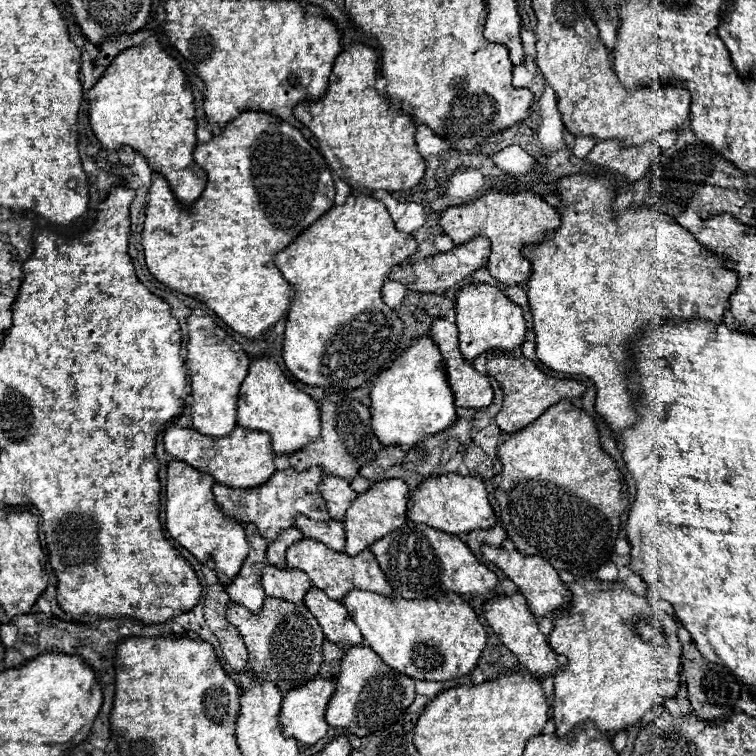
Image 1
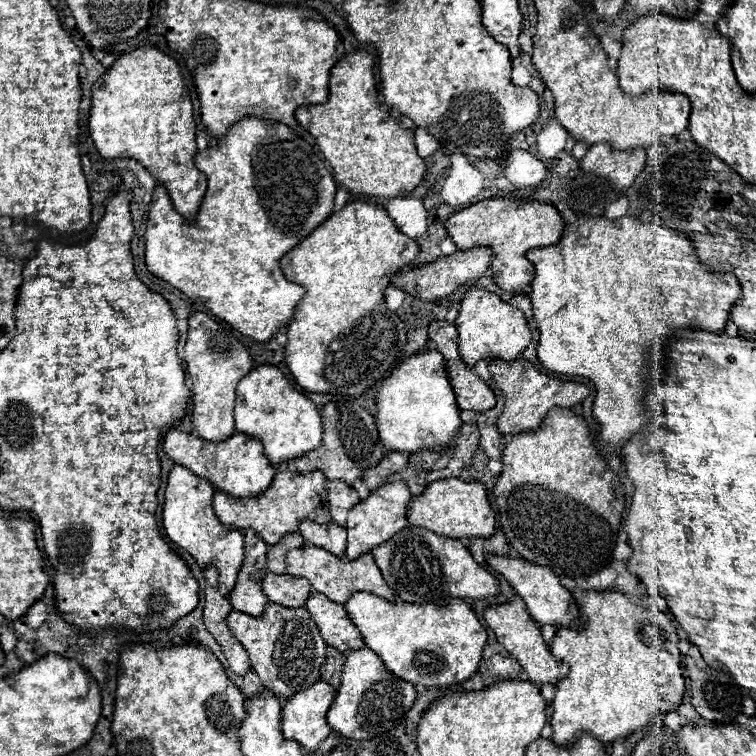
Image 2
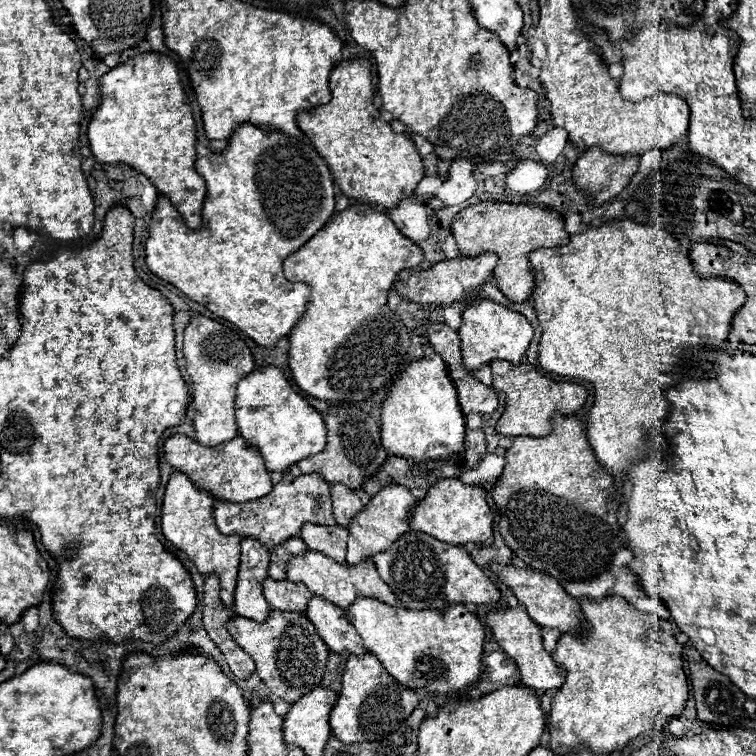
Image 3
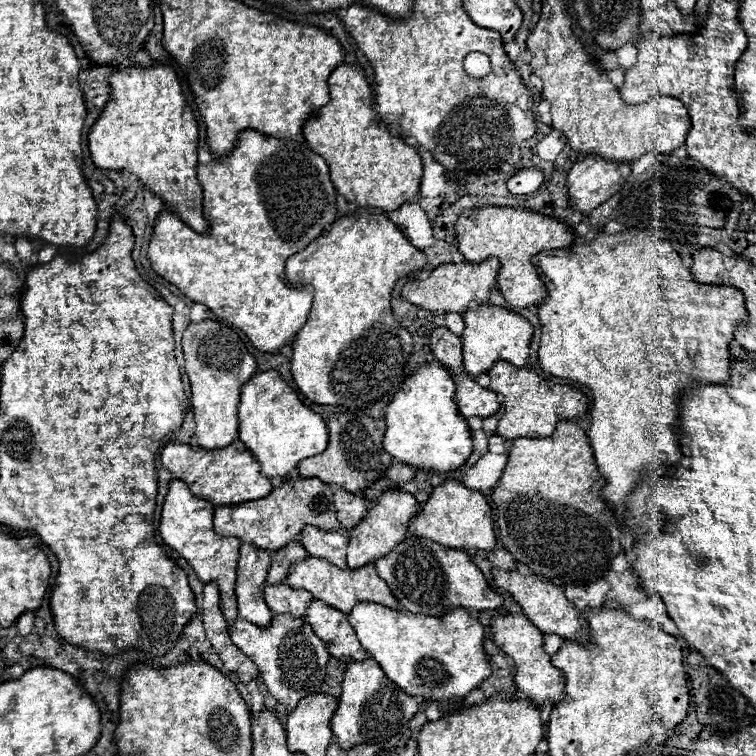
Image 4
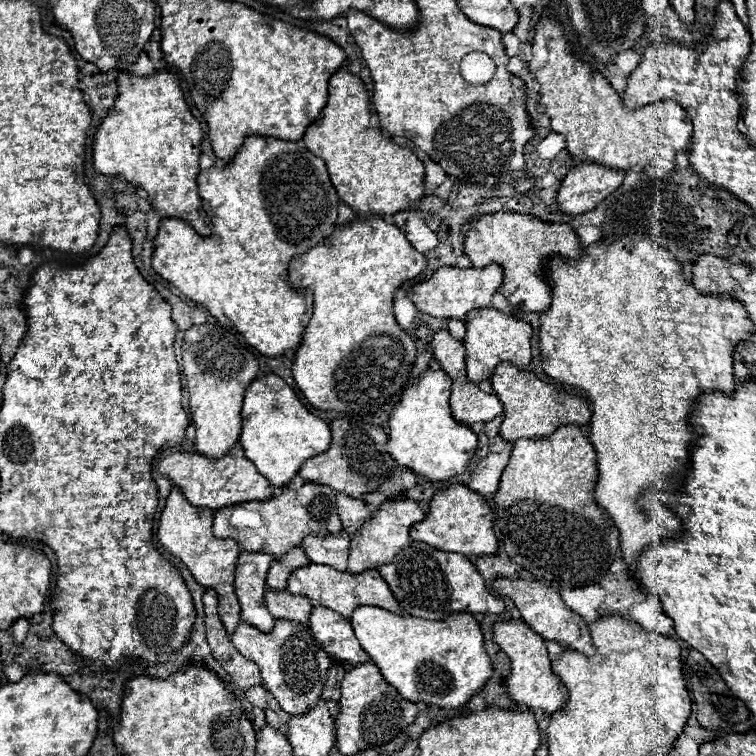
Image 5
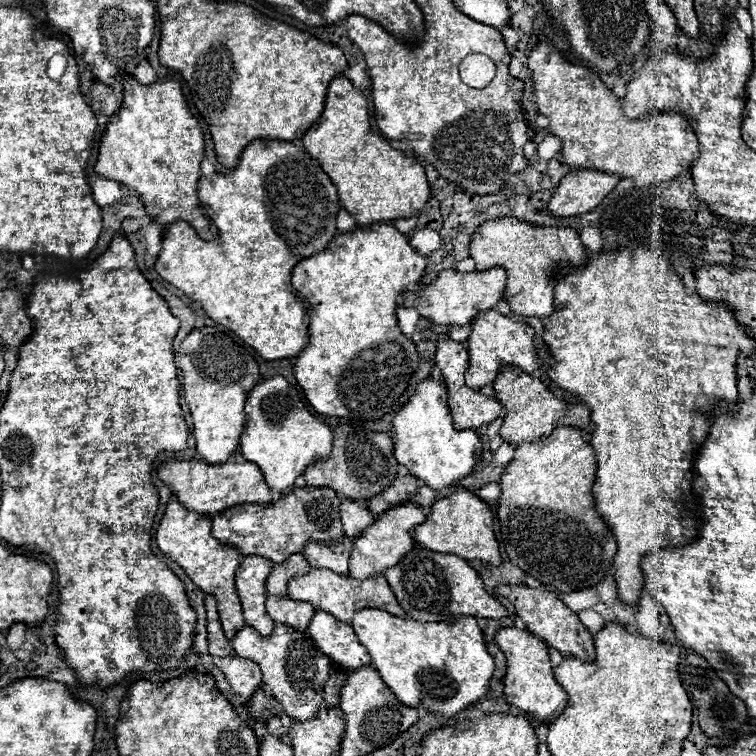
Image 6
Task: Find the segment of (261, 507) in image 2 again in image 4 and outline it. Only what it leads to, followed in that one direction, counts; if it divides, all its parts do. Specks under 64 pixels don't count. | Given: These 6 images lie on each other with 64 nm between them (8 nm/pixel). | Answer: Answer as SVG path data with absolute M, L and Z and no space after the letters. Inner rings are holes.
M286 478L266 498L244 504L224 504L214 510L214 528L220 536L236 536L242 542L252 542L262 550L276 552L280 546L296 542L304 526L318 526L322 530L338 530L336 510L332 502L332 488L318 478Z

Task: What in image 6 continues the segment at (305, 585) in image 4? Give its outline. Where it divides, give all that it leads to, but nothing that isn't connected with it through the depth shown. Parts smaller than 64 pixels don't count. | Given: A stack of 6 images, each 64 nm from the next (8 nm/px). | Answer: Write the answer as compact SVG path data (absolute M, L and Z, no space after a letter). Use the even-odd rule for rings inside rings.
M310 570L308 574L296 574L296 578L292 578L292 582L288 582L288 596L292 600L310 602L316 610L326 610L332 616L336 616L340 622L346 622L346 624L350 624L354 612L358 612L362 608L380 608L394 616L406 618L406 612L400 608L396 596L392 594L384 576L356 580L350 576L340 576L332 570Z

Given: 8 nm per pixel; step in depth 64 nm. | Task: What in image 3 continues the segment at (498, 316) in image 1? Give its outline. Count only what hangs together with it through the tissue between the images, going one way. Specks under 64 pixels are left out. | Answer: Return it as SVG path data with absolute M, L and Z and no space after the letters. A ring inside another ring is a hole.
M476 296L468 302L468 306L462 312L462 326L458 328L458 334L464 366L468 370L478 370L482 364L488 364L492 360L522 362L526 348L534 336L534 328L520 312L496 304L484 296Z

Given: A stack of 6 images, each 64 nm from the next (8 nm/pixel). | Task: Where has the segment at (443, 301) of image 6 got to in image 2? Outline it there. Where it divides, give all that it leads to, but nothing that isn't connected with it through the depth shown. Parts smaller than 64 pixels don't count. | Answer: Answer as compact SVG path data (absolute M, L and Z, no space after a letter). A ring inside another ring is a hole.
M474 246L470 250L456 250L450 256L440 256L432 262L422 264L422 266L394 274L392 284L404 288L408 294L412 294L416 298L440 300L440 298L450 296L460 286L472 286L488 270L490 262L492 262L492 250L488 246Z

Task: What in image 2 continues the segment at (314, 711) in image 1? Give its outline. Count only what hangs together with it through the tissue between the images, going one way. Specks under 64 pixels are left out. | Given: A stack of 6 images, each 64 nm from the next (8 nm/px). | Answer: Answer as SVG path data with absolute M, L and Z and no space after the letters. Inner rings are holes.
M316 682L316 684L312 684L312 688L300 690L300 694L294 694L292 698L288 698L286 704L282 706L282 732L284 732L284 738L286 740L296 740L308 752L314 752L320 746L320 742L332 730L326 722L326 712L330 708L330 704L334 702L334 696L336 696L336 690L330 684Z

